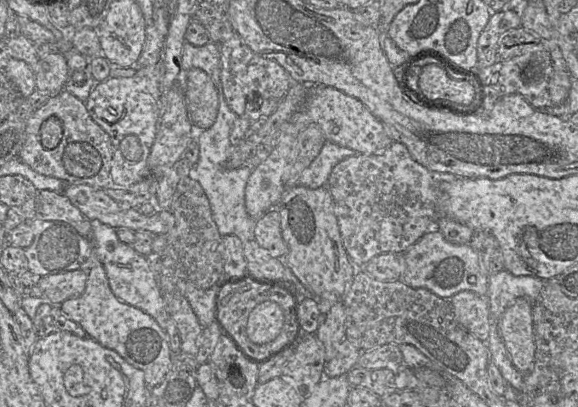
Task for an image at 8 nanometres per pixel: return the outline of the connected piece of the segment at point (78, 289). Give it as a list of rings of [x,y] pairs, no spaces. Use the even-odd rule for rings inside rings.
[[[76,269],[43,276],[38,285],[51,305],[60,305],[68,299],[80,297],[85,291],[86,284],[87,273],[82,269]]]

